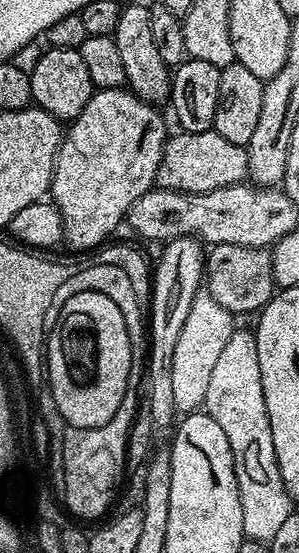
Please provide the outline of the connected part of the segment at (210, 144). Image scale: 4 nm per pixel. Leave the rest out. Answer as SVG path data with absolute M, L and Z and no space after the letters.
M214 130L210 132L185 132L176 131L168 139L165 150L163 151L163 161L159 167L158 187L168 188L171 192L208 192L224 188L230 184L242 184L248 179L247 171L247 150L244 145L228 142L226 138L221 138Z

